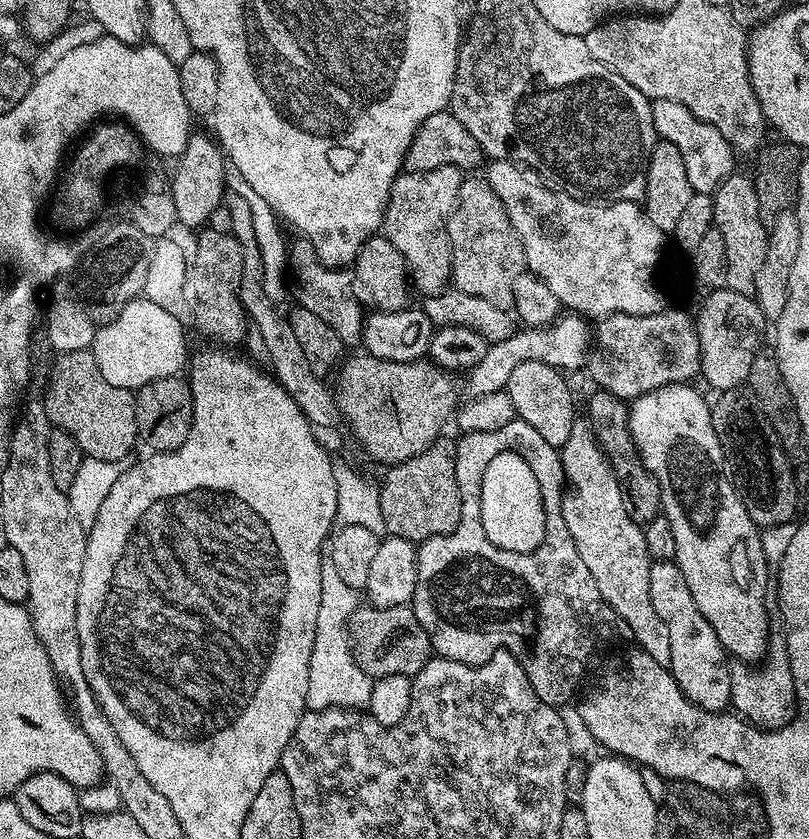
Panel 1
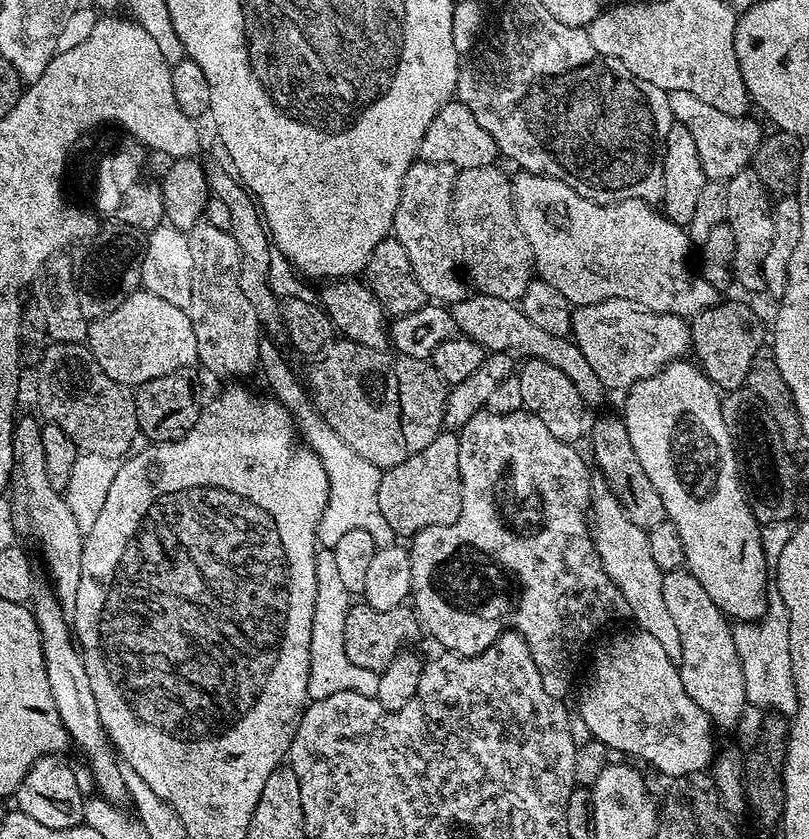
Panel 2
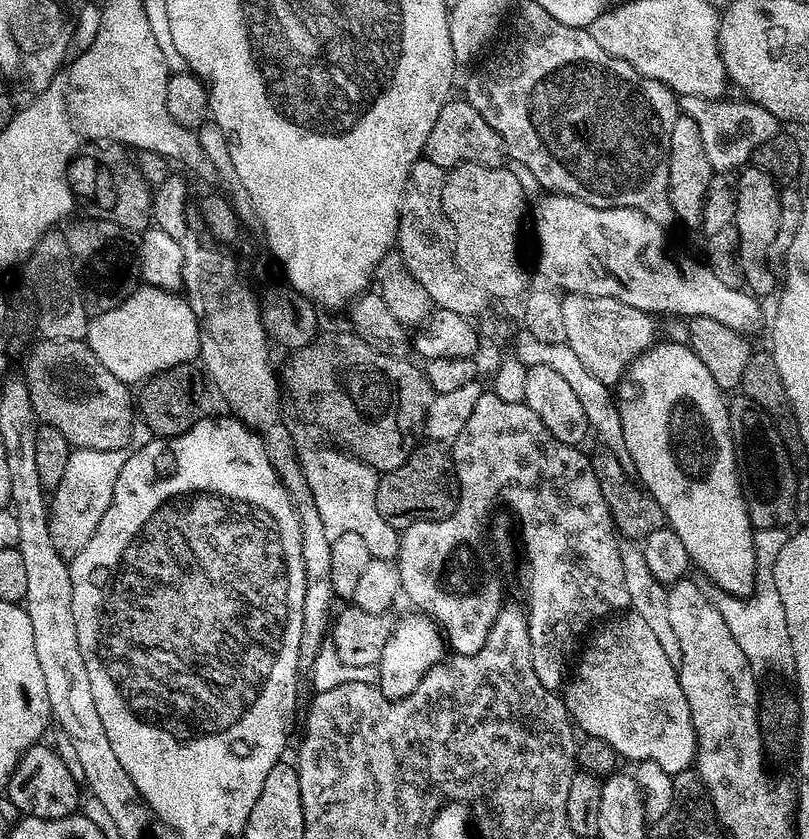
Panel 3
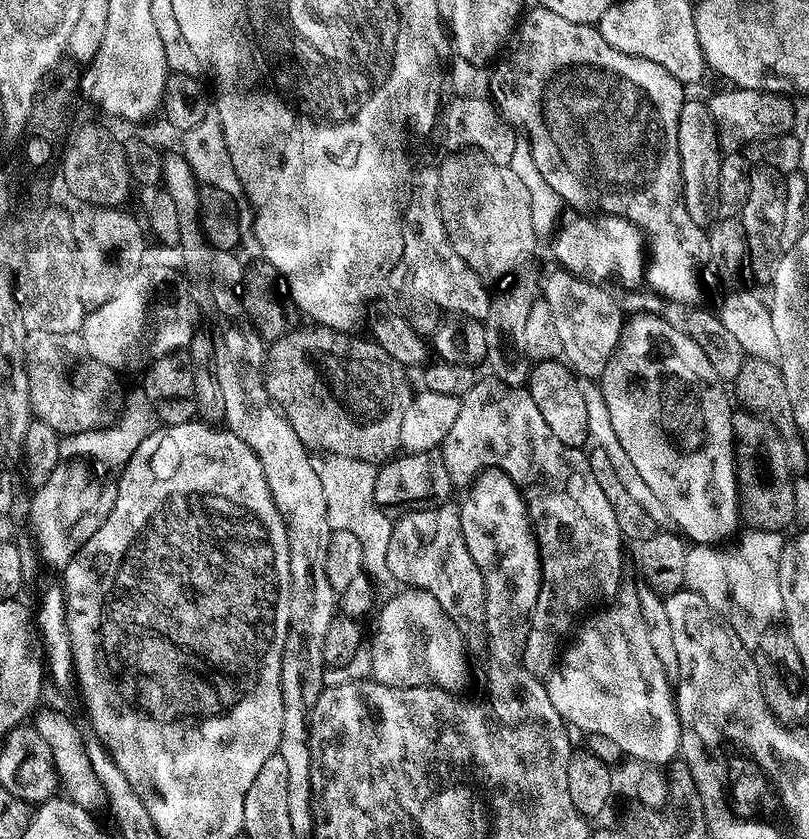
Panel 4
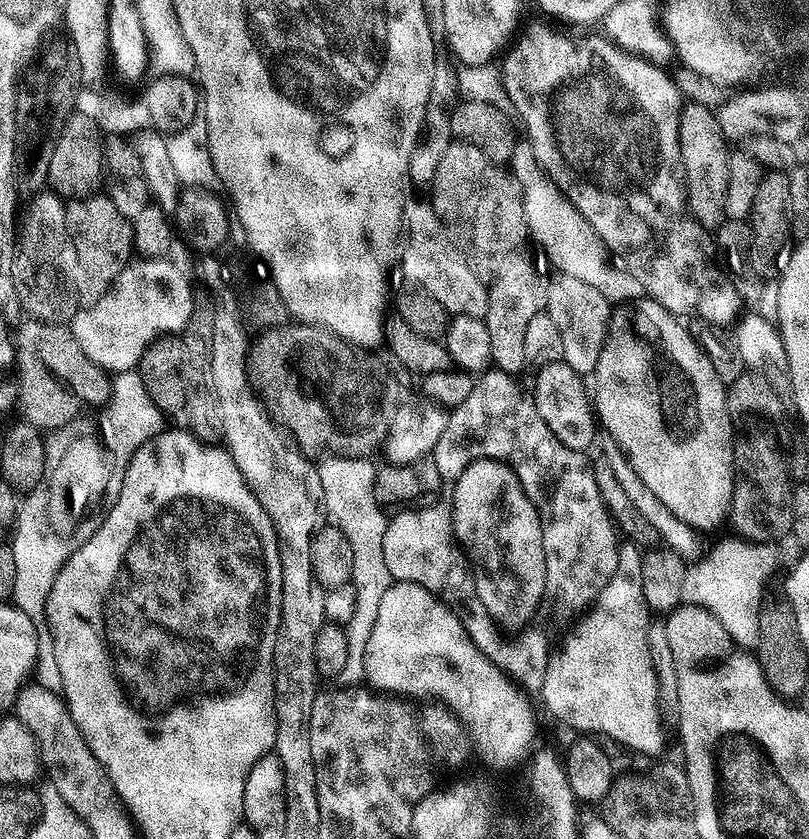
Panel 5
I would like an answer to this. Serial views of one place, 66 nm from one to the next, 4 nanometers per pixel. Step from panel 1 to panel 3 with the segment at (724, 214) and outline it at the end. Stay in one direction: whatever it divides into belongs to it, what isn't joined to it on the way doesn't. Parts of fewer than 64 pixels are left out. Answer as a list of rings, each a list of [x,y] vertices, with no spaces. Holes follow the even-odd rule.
[[[748,166],[735,177],[736,189],[736,219],[740,243],[740,274],[742,284],[749,292],[756,288],[769,288],[775,293],[778,288],[778,276],[772,273],[768,260],[773,259],[772,247],[778,234],[778,214],[780,213],[780,194],[778,181],[761,168]],[[741,175],[741,176],[740,176]],[[740,176],[740,177],[739,177]]]

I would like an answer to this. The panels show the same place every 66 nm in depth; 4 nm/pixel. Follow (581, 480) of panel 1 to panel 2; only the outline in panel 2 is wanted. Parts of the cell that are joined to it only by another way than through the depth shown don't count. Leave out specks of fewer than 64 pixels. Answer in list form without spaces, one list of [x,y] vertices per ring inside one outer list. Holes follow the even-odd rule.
[[[603,482],[593,483],[592,486],[590,531],[600,566],[620,592],[621,601],[632,611],[632,616],[636,619],[635,627],[656,636],[669,658],[679,657],[678,630],[671,621],[670,614],[666,614],[666,606],[662,602],[662,573],[654,562],[654,557],[650,555],[648,533],[645,529],[634,526],[630,518],[626,518],[626,510],[622,510],[618,498],[614,498],[614,494]]]

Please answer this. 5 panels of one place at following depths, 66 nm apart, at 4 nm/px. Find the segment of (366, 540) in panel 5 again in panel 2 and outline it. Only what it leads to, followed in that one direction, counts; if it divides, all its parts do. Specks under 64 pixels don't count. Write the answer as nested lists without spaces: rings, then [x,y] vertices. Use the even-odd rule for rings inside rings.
[[[264,352],[264,361],[259,363],[258,372],[259,375],[264,375],[264,380],[272,391],[269,393],[290,414],[304,447],[314,453],[322,464],[322,470],[326,472],[328,501],[320,524],[316,527],[319,547],[332,549],[338,538],[342,538],[342,534],[347,534],[350,530],[366,530],[366,534],[374,538],[377,548],[387,548],[393,543],[394,534],[386,523],[386,518],[382,518],[382,510],[378,510],[378,482],[382,469],[374,466],[374,462],[366,462],[362,454],[354,454],[354,450],[350,450],[350,446],[346,446],[346,442],[338,438],[334,429],[317,412],[307,387],[292,377],[284,359],[282,352]]]

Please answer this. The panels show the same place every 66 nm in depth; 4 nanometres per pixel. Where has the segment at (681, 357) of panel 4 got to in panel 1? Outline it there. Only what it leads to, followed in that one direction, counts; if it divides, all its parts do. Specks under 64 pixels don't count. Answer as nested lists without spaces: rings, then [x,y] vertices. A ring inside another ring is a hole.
[[[691,383],[667,384],[658,390],[650,390],[631,401],[628,409],[628,425],[634,438],[634,446],[652,477],[660,487],[662,515],[674,529],[675,562],[702,610],[702,618],[714,626],[718,642],[722,642],[729,657],[740,660],[763,661],[769,647],[768,596],[770,600],[770,566],[760,541],[761,529],[750,518],[743,495],[732,485],[724,469],[722,438],[714,430],[709,401]]]

